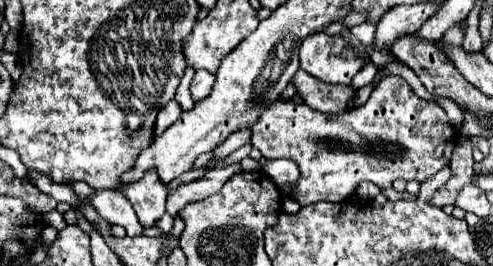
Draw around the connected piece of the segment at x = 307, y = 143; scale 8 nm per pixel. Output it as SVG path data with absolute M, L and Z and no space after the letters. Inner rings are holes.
M386 76L378 82L368 102L344 112L342 116L328 116L312 110L306 104L294 104L282 96L266 106L258 120L250 126L250 144L256 146L264 158L290 158L300 166L300 180L292 186L292 198L300 206L316 202L342 202L352 196L362 180L370 180L380 188L390 188L396 178L424 182L442 168L450 168L452 150L456 146L456 132L448 124L446 112L436 104L418 98L408 82L400 76Z

